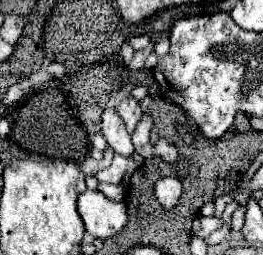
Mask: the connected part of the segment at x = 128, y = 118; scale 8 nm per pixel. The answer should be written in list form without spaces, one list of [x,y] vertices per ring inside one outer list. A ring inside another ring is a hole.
[[[126,97],[126,99],[122,99],[122,103],[116,107],[116,111],[118,111],[120,117],[124,119],[128,133],[134,133],[134,127],[136,127],[136,123],[138,123],[140,117],[142,117],[142,107],[138,105],[138,101],[136,101],[134,97]]]

